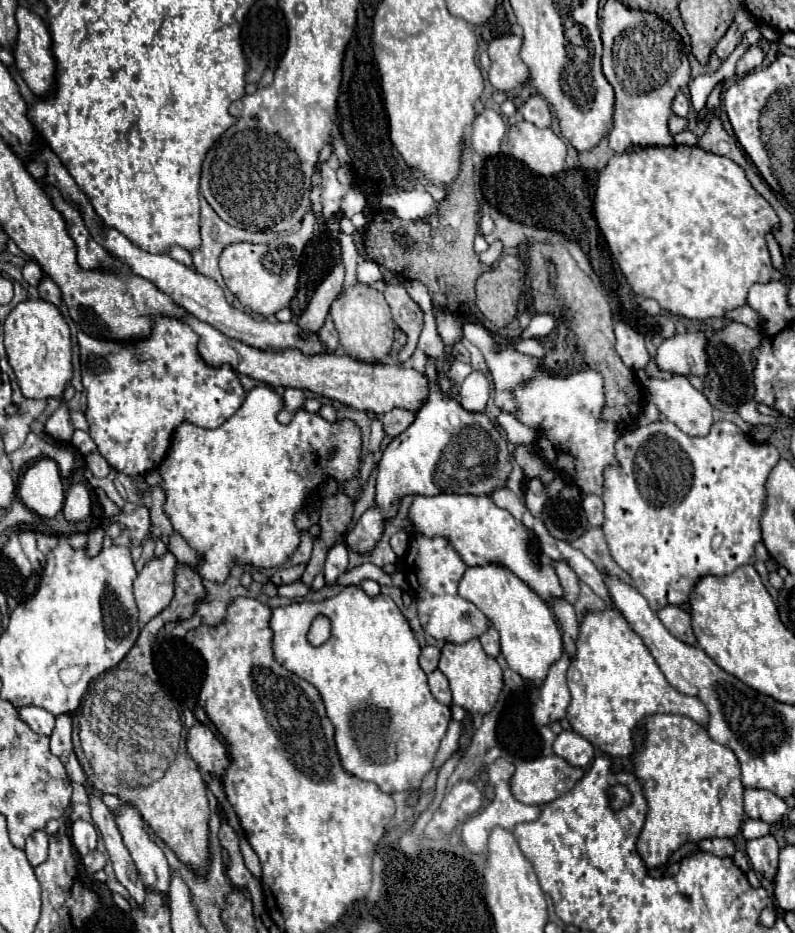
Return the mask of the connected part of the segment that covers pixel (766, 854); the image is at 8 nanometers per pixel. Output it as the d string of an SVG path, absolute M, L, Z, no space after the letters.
M770 833L758 839L750 839L746 843L746 853L750 857L754 871L760 871L766 879L772 879L772 873L776 873L778 851L778 843Z

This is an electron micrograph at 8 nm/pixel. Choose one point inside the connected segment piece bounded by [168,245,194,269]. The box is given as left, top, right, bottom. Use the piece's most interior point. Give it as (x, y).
(178, 253)

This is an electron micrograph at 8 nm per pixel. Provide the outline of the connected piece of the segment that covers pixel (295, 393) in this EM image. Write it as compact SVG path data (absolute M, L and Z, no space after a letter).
M290 387L290 389L284 391L282 399L284 399L284 405L282 405L280 413L278 413L278 421L280 421L282 425L288 425L288 423L292 421L292 417L294 417L300 409L304 409L306 397L304 397L304 391L302 391L302 389L292 389L292 387Z

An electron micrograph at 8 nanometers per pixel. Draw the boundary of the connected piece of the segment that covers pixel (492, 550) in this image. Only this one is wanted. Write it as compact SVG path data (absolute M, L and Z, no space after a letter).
M440 493L436 497L414 495L414 503L408 509L408 521L410 521L414 533L420 533L424 537L438 535L438 537L448 539L450 545L456 549L456 553L462 557L462 561L466 565L482 565L482 563L488 563L488 561L496 561L496 563L508 567L512 573L516 573L522 581L526 581L544 601L550 595L562 597L562 587L560 587L560 581L558 581L554 569L550 565L538 565L534 561L534 553L530 549L530 535L528 535L526 527L522 523L516 523L516 519L506 509L496 507L492 503L492 499L486 497L486 495L482 495L482 497L476 497L476 495L456 495L456 493Z

